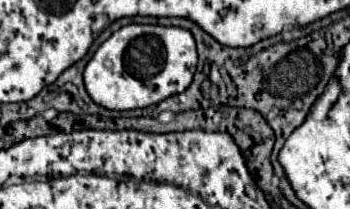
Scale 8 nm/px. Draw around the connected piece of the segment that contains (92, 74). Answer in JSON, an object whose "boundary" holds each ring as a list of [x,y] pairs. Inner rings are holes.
{"boundary":[[[128,24],[116,30],[84,70],[90,98],[108,110],[134,110],[184,92],[196,72],[196,42],[190,30],[158,24]]]}

